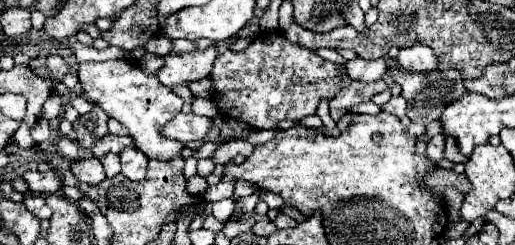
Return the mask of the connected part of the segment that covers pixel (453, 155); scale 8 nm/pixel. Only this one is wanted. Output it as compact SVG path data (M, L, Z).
M450 137L446 139L446 149L444 149L444 157L446 157L448 161L452 161L452 163L466 163L466 161L468 161L468 157L460 155L460 151L456 149L456 141L452 141Z

